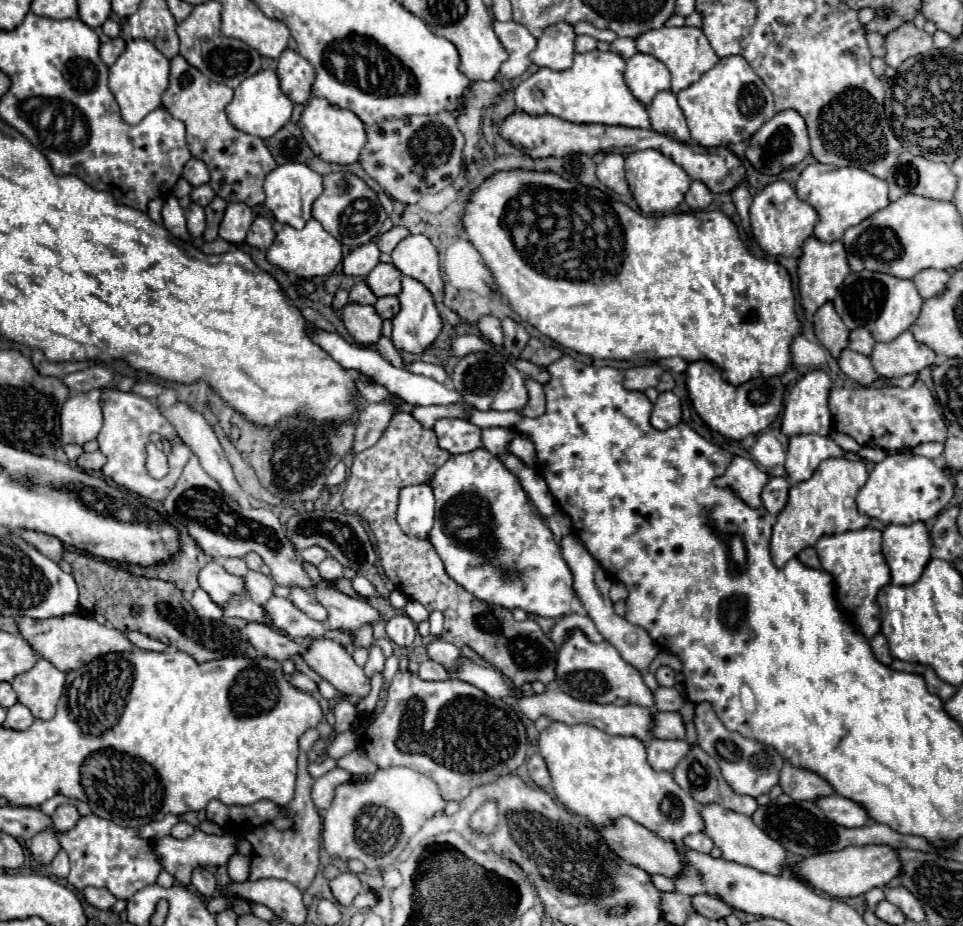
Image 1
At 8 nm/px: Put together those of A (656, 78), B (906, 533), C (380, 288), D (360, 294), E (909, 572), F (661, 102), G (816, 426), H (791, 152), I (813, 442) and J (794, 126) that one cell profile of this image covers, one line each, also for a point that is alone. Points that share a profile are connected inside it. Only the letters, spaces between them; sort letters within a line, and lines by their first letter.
A
B E
C
D
F
G
H J
I

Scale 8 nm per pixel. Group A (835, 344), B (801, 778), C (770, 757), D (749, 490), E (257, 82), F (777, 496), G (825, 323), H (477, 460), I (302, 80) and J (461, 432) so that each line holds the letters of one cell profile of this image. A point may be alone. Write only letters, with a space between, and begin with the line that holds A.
A G
B
C
D
E
F
H
I
J

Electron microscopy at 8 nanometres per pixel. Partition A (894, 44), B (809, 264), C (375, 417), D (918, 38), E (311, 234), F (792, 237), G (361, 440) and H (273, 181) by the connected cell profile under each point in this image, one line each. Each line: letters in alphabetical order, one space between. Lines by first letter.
A D
B
C G
E
F
H

